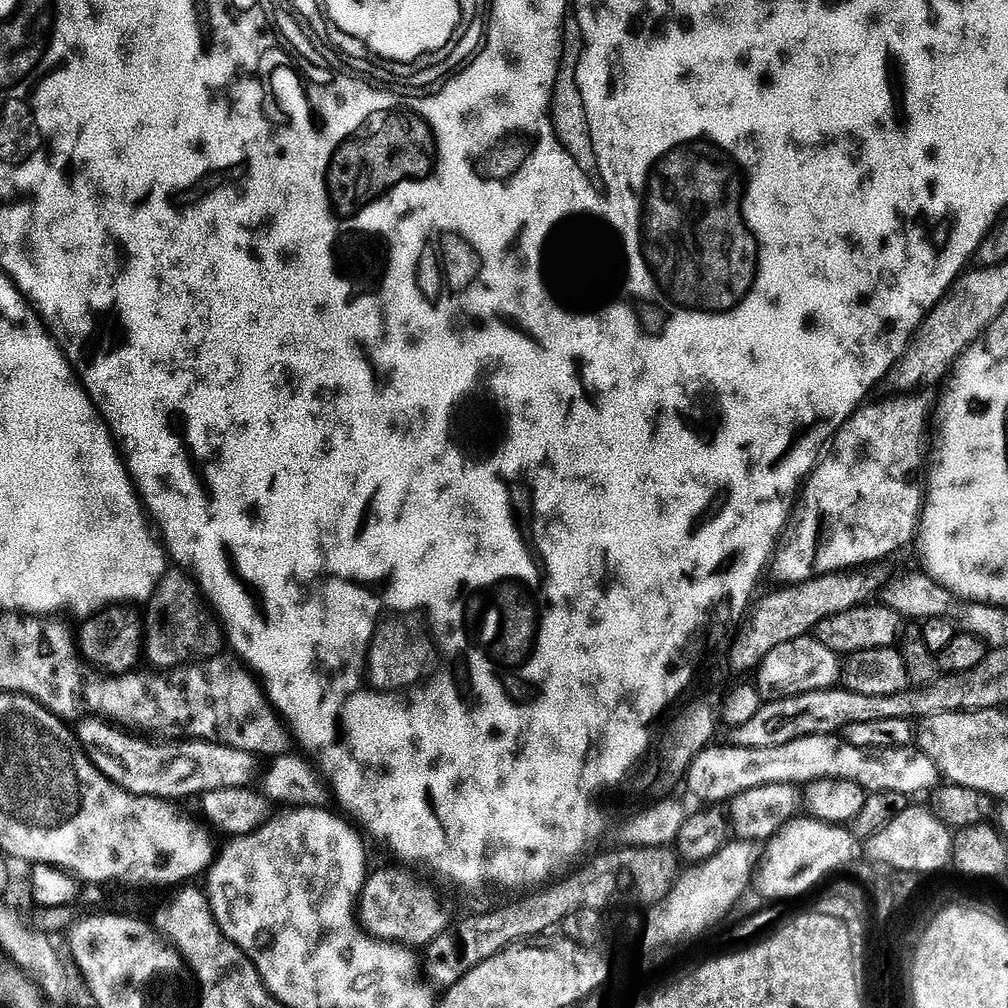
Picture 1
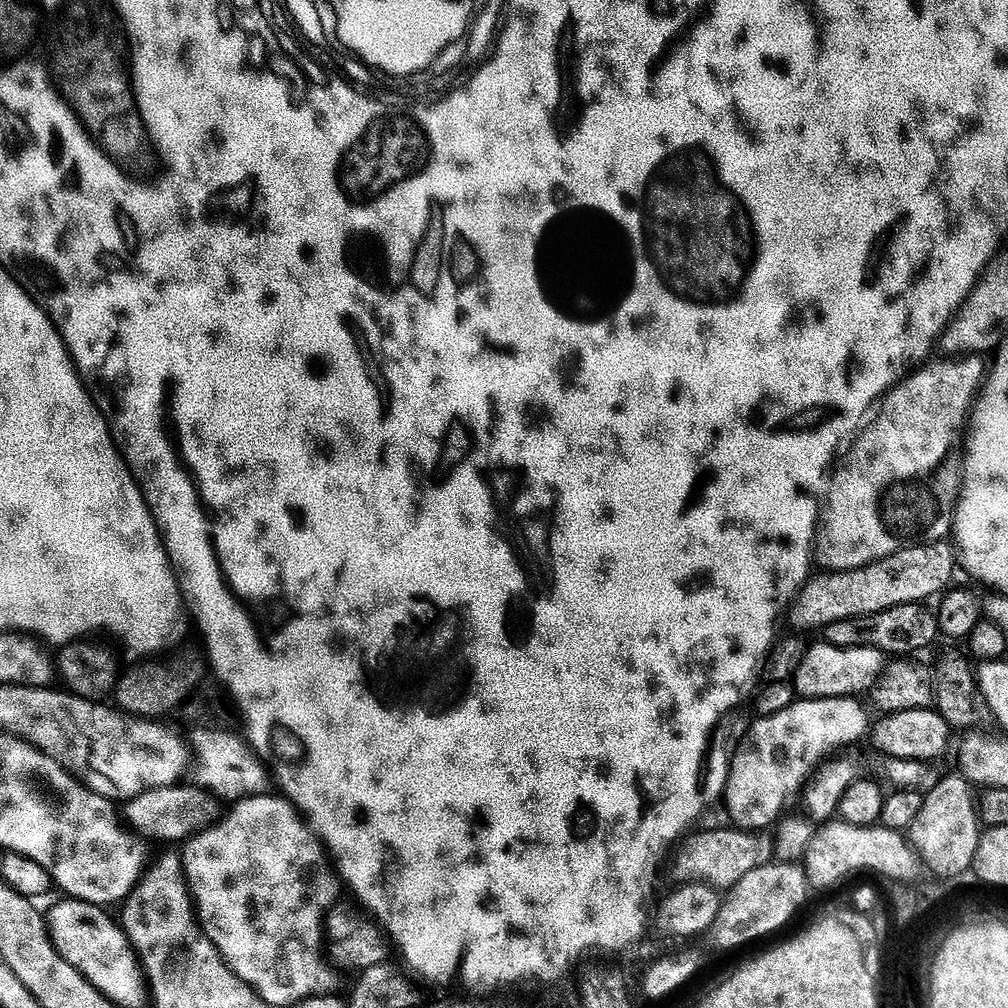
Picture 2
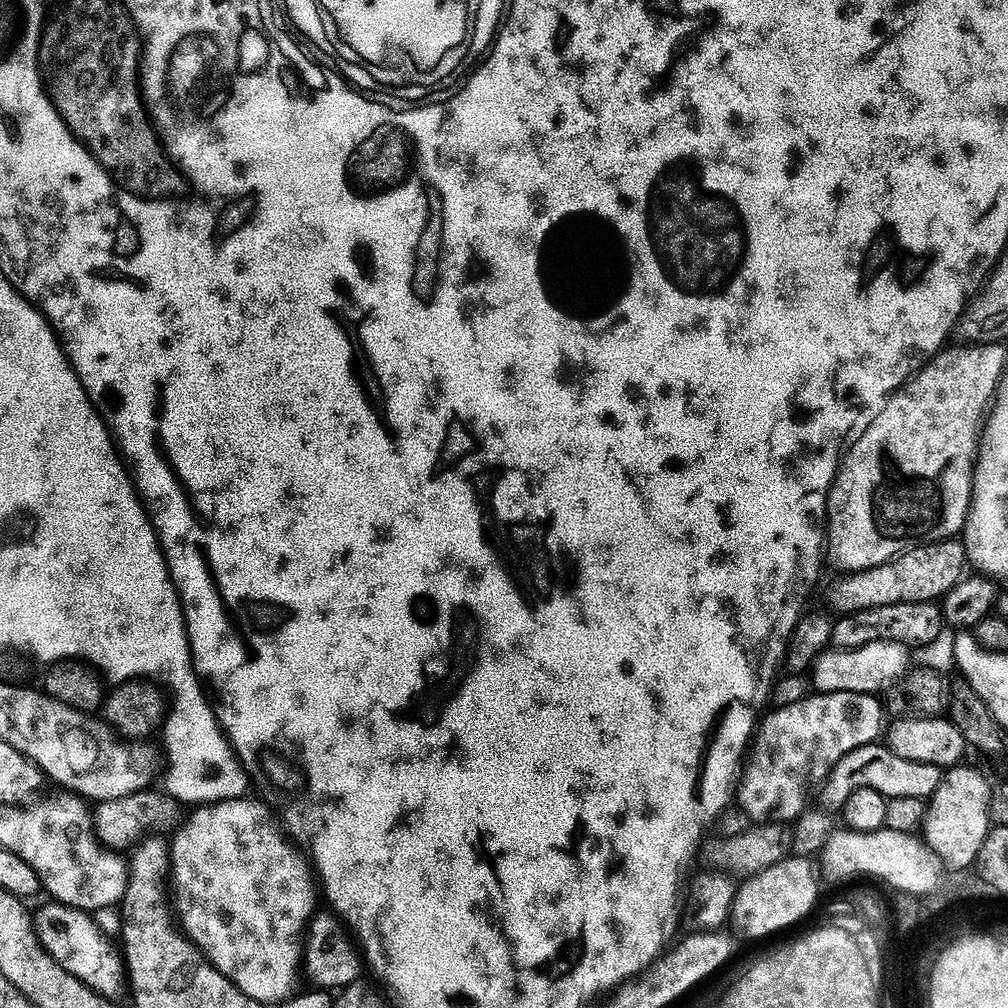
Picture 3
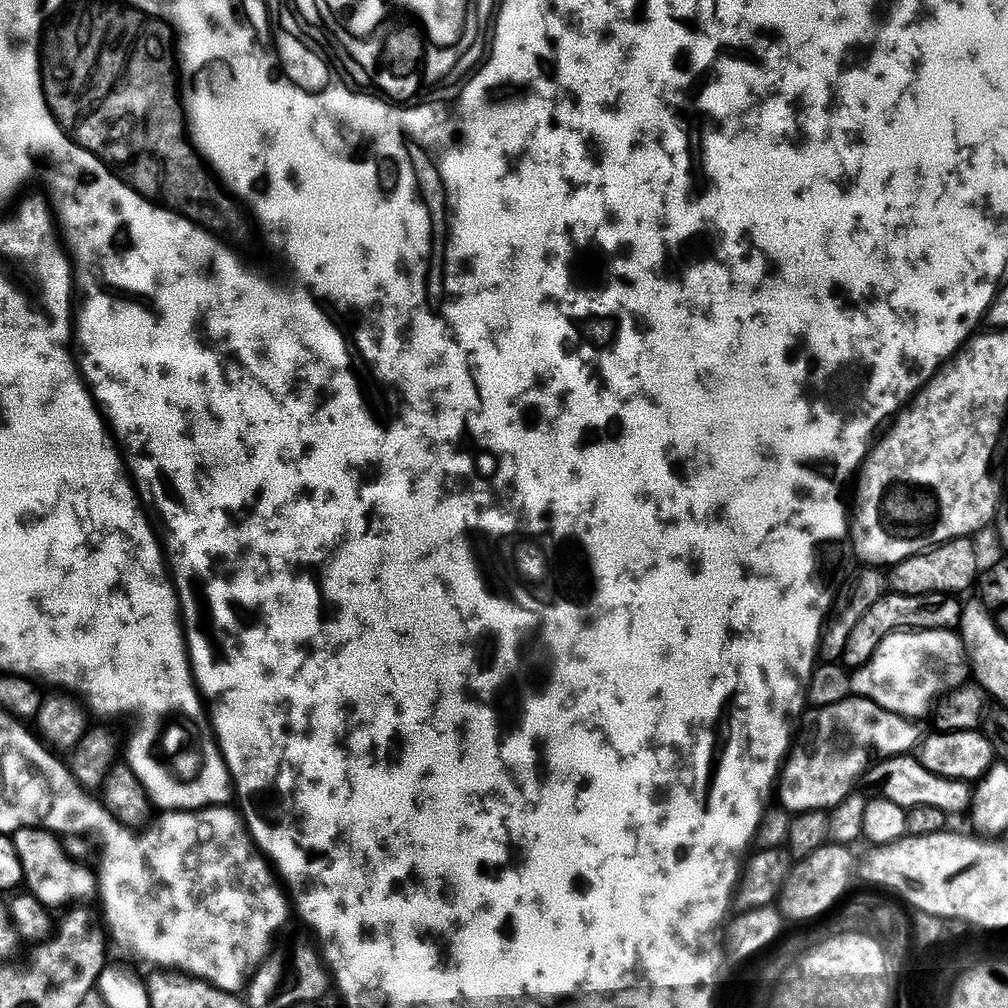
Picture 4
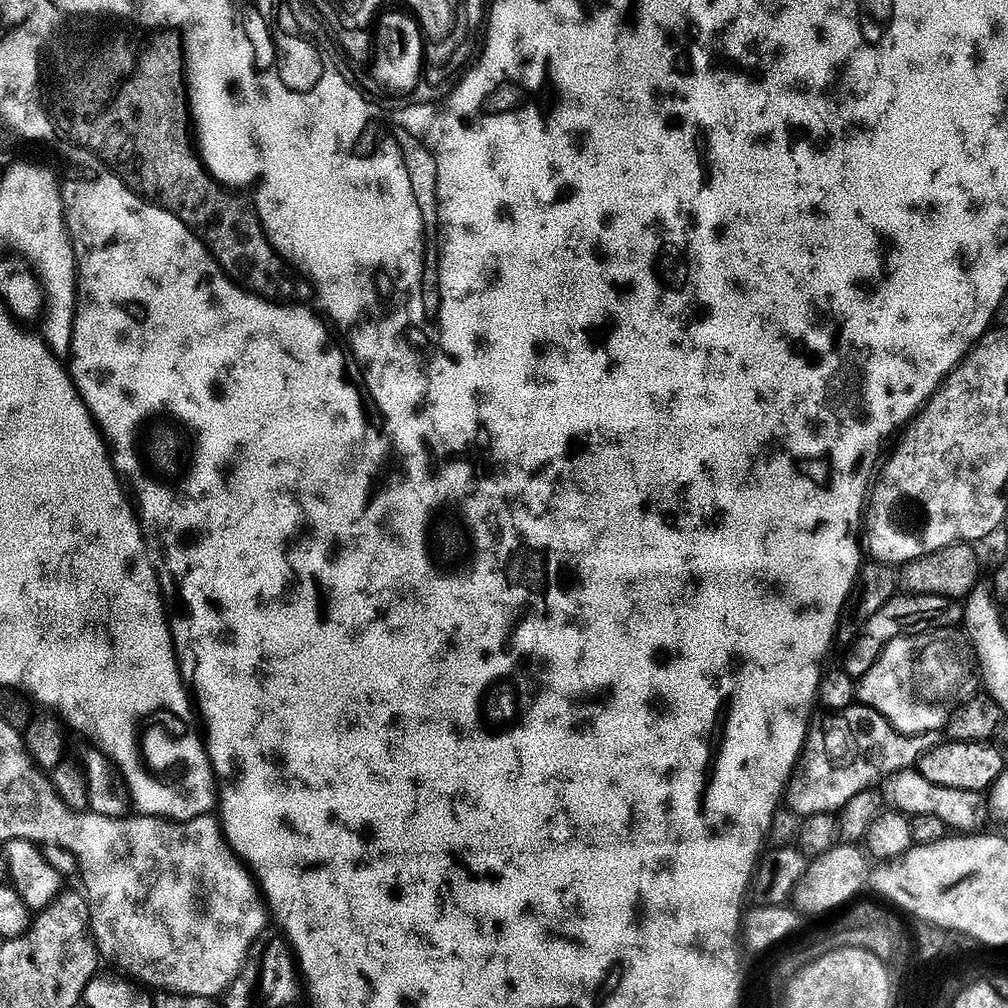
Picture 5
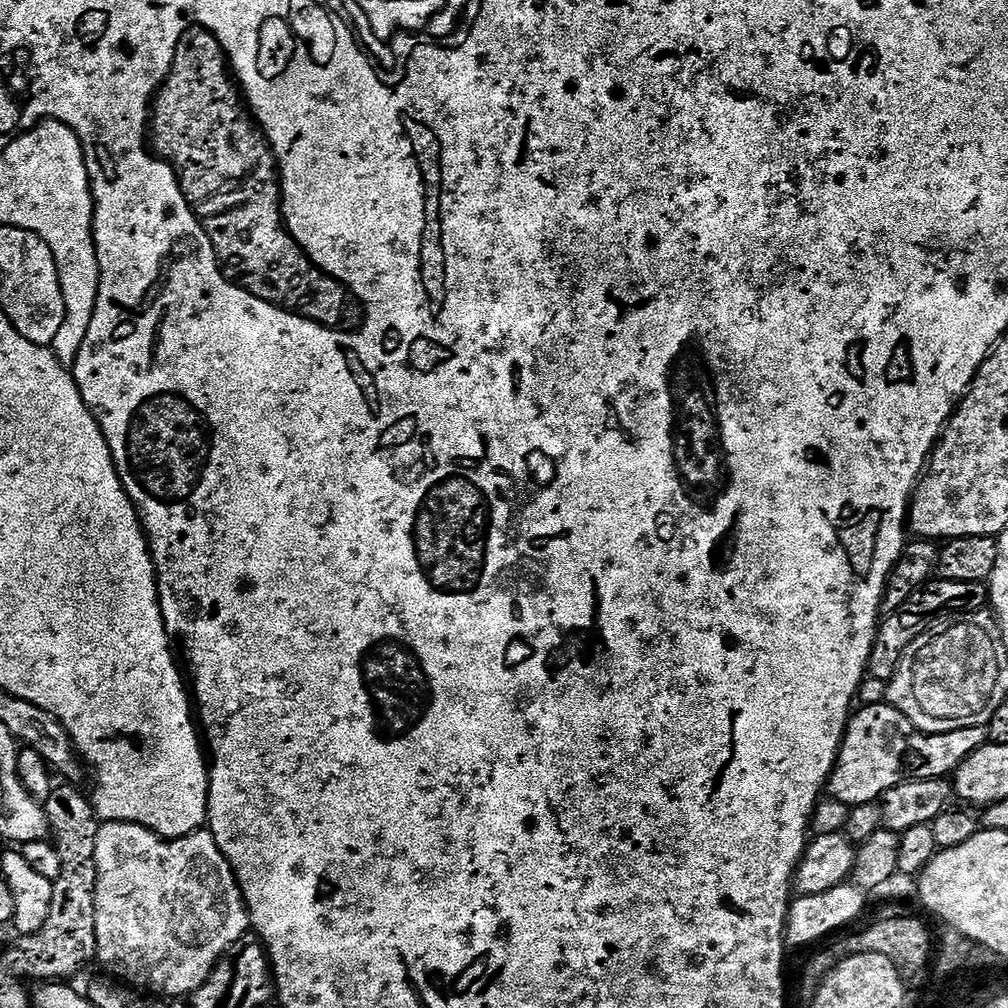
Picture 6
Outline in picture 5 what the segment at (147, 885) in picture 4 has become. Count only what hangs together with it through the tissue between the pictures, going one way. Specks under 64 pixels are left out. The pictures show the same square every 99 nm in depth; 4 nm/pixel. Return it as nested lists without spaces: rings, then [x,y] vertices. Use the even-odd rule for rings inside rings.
[[[143,814],[123,820],[93,815],[88,848],[79,856],[88,883],[86,895],[92,905],[92,935],[107,963],[109,960],[125,968],[133,981],[149,989],[177,992],[180,998],[225,995],[249,962],[248,951],[263,934],[268,912],[253,873],[225,840],[224,829],[215,815],[187,822]]]

